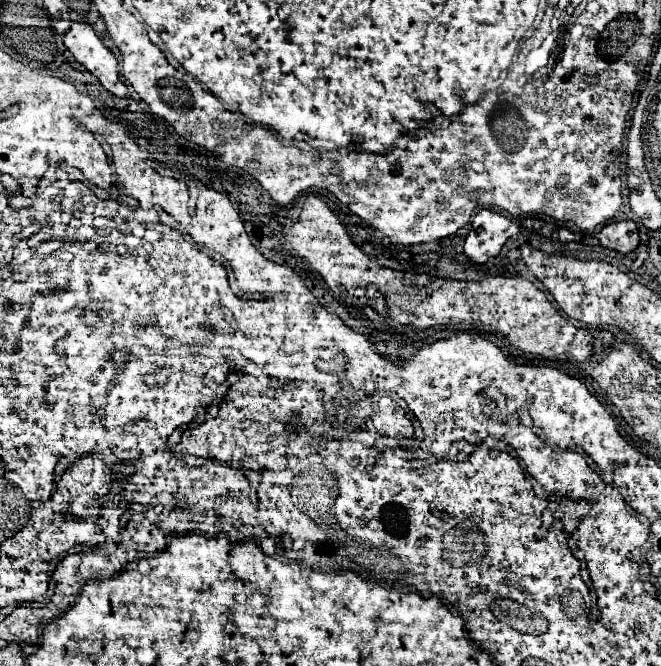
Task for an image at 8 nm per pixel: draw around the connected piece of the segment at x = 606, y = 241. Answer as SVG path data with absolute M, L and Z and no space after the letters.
M634 221L610 223L600 233L592 236L592 241L594 245L608 247L626 255L638 247L638 227Z

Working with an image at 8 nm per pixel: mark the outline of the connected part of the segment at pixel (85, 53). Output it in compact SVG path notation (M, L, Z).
M72 23L72 27L64 35L66 49L76 57L80 65L84 65L106 91L116 97L126 97L128 87L120 81L118 75L118 59L102 45L94 29L86 23Z

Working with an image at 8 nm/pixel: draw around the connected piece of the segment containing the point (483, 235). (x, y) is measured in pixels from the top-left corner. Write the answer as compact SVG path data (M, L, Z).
M480 209L474 215L472 229L464 243L464 253L476 263L486 263L500 253L504 243L514 233L518 233L518 229L520 227L516 221L502 217L490 209Z

